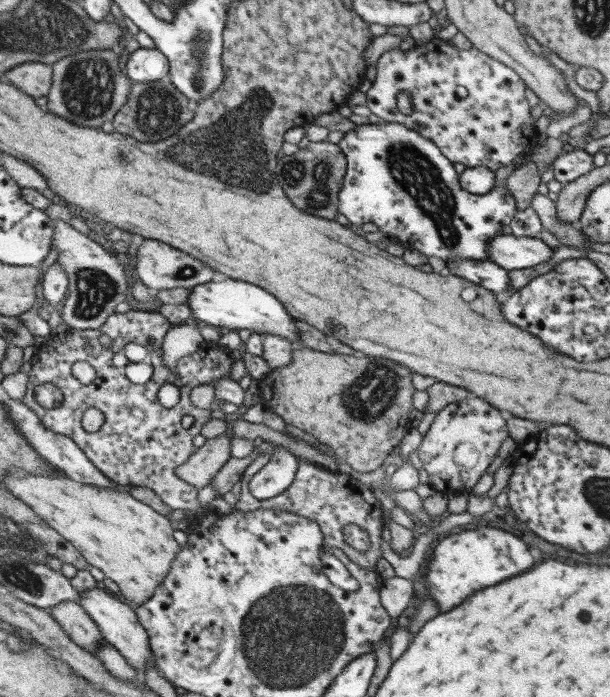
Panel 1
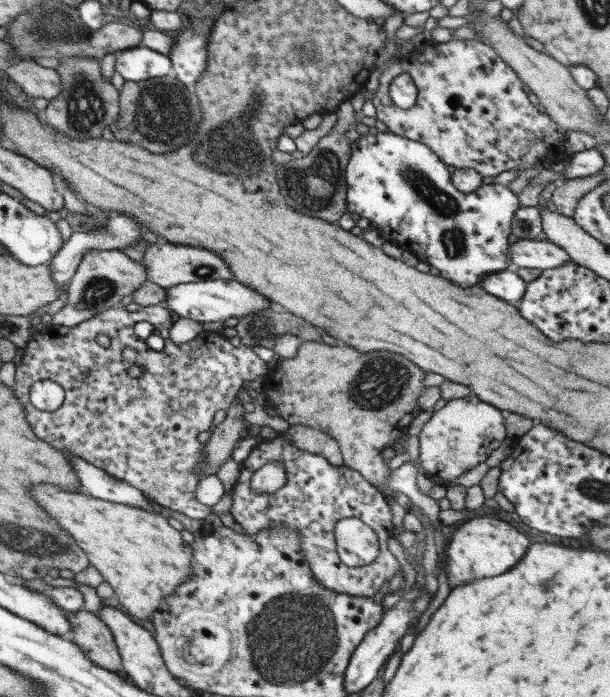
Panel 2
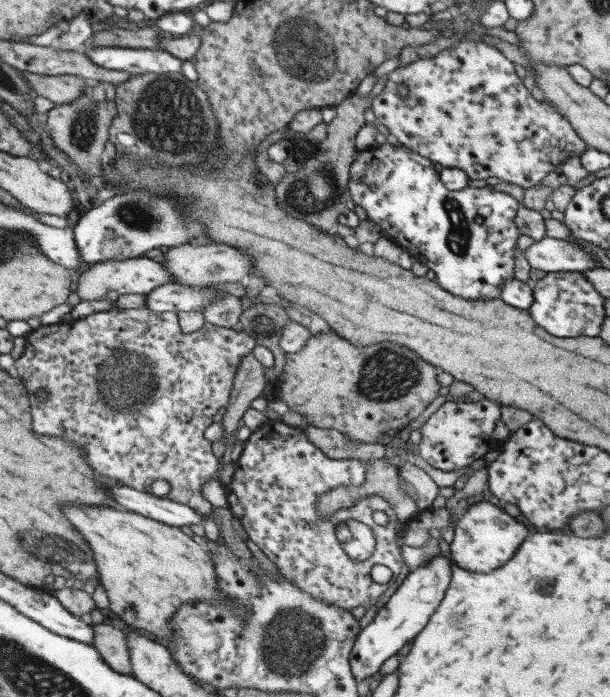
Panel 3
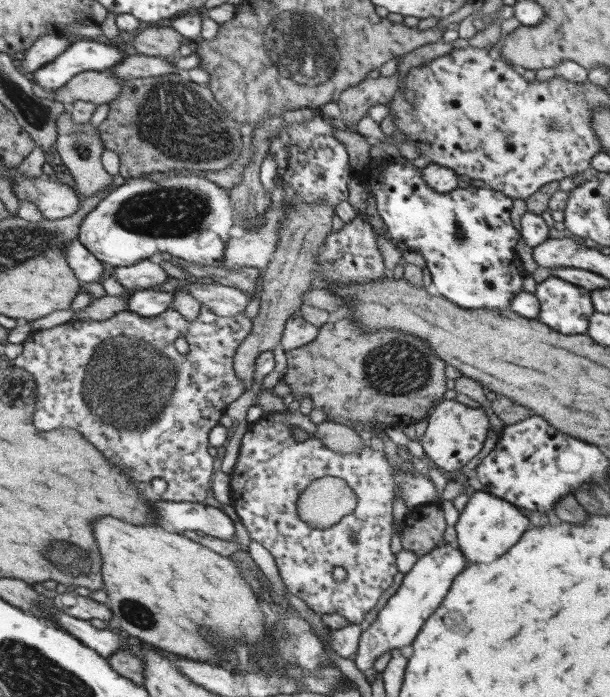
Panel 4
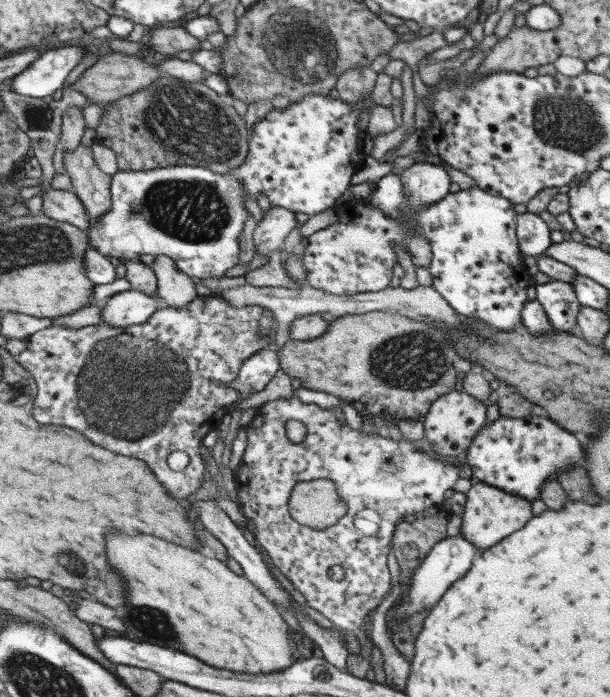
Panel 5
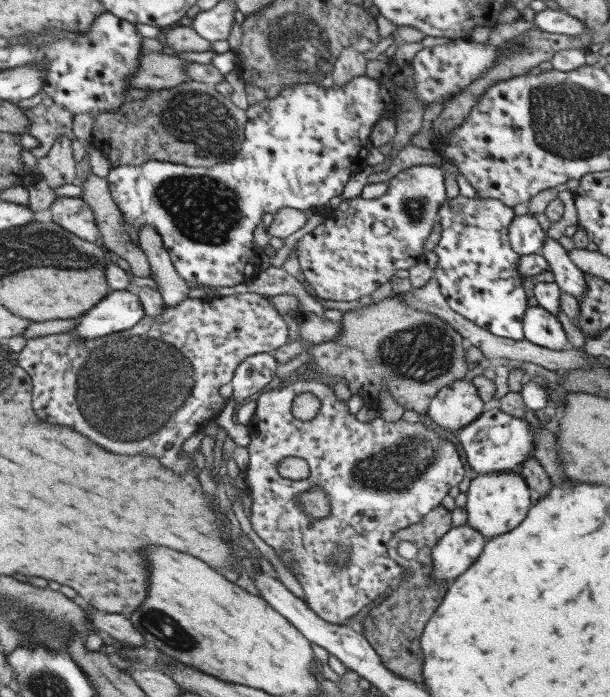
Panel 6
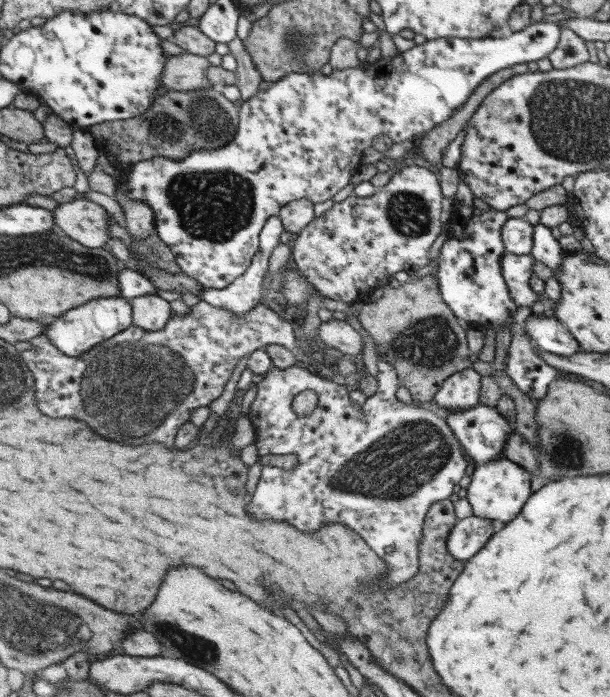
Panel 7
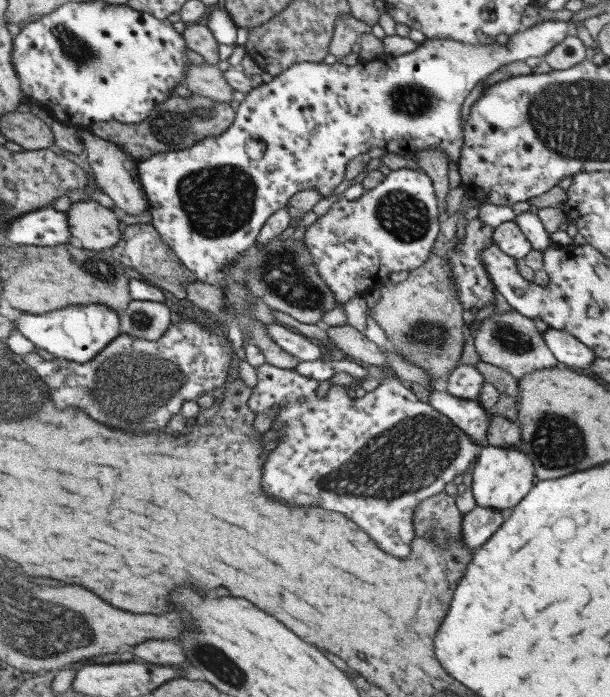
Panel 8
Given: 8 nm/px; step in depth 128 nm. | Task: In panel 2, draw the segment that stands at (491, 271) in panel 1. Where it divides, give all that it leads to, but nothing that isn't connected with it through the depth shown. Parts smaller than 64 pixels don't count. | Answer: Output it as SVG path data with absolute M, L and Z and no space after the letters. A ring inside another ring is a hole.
M508 268L486 275L479 284L493 296L515 305L522 300L527 282L515 273L515 269Z

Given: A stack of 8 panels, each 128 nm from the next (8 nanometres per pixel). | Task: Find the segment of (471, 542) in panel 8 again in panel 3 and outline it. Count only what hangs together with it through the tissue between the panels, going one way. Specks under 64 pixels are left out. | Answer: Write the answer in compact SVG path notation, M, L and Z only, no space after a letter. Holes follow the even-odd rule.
M440 554L435 555L428 565L415 567L388 602L380 607L372 622L358 633L349 656L351 671L356 680L366 680L379 672L387 658L397 654L426 626L450 584L452 563L452 558L444 558Z

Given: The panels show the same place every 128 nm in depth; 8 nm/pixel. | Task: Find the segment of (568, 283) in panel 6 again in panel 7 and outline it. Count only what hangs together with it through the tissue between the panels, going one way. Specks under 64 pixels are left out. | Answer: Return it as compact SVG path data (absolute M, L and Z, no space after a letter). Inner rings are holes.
M542 223L532 225L532 243L531 254L535 260L546 264L553 272L561 268L563 258L567 253L552 235L551 228L544 226Z

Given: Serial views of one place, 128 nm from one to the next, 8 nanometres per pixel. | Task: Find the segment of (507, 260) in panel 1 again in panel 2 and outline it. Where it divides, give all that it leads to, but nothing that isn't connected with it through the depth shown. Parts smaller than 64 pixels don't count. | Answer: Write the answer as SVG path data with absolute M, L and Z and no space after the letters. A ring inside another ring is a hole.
M522 240L509 244L509 259L513 268L546 270L573 261L569 254L549 240Z

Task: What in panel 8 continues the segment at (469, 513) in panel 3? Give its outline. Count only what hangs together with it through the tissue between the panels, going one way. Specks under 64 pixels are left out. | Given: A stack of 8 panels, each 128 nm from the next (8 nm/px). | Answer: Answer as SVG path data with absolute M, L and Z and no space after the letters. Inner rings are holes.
M482 447L472 470L472 494L478 506L488 506L508 513L534 486L535 468L520 448Z

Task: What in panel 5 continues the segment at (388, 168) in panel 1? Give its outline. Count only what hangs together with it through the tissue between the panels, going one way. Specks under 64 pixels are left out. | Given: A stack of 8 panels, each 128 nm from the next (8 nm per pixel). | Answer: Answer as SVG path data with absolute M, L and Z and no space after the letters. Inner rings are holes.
M388 173L376 183L376 191L372 195L372 205L379 208L386 216L401 216L401 208L405 206L407 196L403 189L400 174ZM476 186L450 192L442 200L414 211L415 229L405 236L408 242L416 236L424 236L428 240L432 251L429 271L433 287L456 314L480 319L498 332L512 332L522 324L522 306L528 301L526 292L532 285L532 276L524 263L525 256L519 249L516 219L514 205L508 199L494 196Z

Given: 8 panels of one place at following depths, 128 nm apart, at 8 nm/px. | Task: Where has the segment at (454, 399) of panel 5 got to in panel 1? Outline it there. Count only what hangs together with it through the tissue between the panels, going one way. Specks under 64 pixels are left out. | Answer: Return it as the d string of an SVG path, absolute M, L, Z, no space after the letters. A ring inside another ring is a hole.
M475 397L452 403L437 413L421 440L418 454L424 470L448 482L454 490L471 490L498 456L498 448L509 437L507 414Z

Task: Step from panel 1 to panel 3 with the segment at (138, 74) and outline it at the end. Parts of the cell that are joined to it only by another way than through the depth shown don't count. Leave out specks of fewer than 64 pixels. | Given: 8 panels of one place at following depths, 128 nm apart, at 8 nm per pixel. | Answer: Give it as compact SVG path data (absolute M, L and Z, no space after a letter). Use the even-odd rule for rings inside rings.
M112 46L83 47L84 53L98 66L125 70L132 75L146 74L148 72L166 73L182 70L185 60L172 56L162 49L127 49Z

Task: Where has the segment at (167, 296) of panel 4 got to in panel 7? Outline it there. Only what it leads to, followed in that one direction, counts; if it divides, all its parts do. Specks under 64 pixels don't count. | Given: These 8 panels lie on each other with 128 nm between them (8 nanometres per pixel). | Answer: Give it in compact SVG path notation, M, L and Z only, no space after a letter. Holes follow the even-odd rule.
M121 295L116 298L93 299L80 307L68 310L64 315L48 322L42 336L60 352L72 358L83 355L96 344L116 336L132 325L132 306Z

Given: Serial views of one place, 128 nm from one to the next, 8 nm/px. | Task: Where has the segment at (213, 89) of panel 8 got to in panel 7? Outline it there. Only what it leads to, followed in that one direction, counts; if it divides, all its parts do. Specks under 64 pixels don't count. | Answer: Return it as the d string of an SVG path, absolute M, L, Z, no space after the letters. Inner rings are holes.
M190 53L168 55L161 76L161 86L166 86L171 91L186 92L202 88L218 89L206 78L205 72L210 65L207 57L203 56Z

